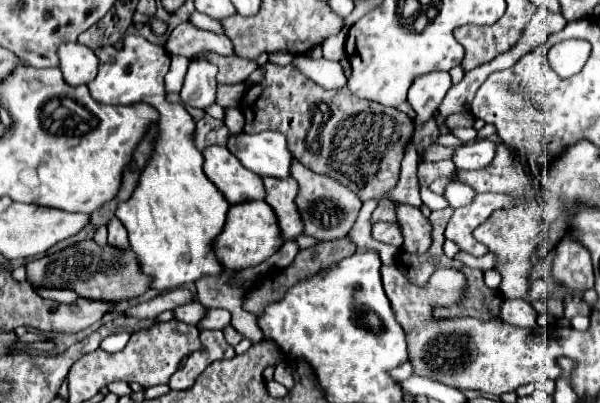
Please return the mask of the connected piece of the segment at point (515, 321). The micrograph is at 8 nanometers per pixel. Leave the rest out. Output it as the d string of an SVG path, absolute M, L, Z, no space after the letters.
M505 298L501 308L499 308L499 318L507 324L513 326L525 326L525 328L535 328L537 326L537 312L533 306L525 300L509 300Z

